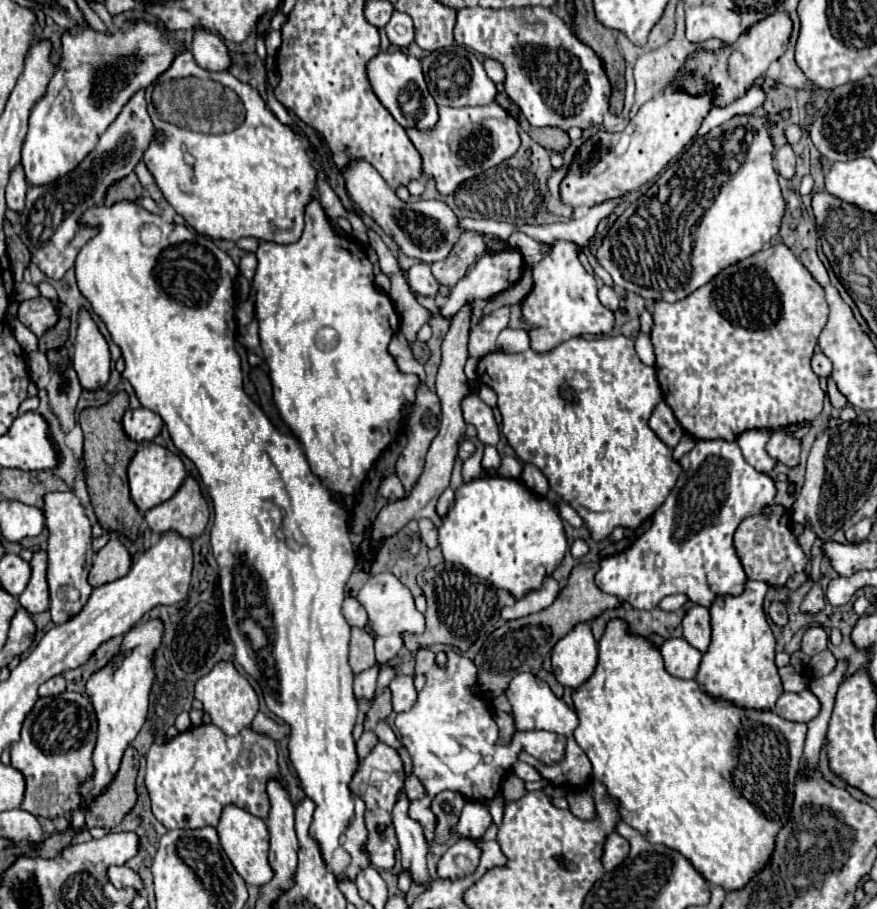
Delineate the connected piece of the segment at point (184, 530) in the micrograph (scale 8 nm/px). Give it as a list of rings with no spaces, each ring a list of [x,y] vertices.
[[[187,476],[183,486],[173,498],[151,508],[145,514],[145,522],[153,532],[177,530],[185,538],[199,536],[209,520],[207,498],[201,494],[201,486],[193,476]]]

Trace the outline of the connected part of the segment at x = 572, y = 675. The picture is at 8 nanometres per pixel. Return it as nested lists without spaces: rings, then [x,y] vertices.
[[[579,624],[561,638],[553,648],[551,662],[559,684],[577,690],[587,682],[597,666],[597,644],[591,636],[589,624]]]

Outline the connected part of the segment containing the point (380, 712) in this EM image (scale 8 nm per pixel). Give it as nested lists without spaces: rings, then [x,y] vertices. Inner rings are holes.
[[[385,688],[383,694],[373,700],[371,710],[365,716],[365,730],[373,730],[379,720],[385,720],[391,714],[391,710],[393,710],[391,708],[391,690]]]

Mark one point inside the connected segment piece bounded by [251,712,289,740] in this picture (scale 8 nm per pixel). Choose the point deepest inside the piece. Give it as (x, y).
(262, 724)

